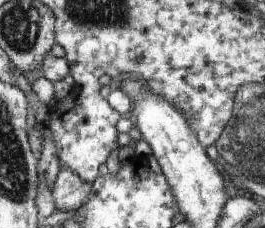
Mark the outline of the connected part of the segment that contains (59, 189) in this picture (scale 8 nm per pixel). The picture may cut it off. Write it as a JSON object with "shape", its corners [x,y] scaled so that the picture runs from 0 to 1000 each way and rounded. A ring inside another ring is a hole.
{"shape":[[[234,728],[192,825],[208,899],[226,930],[287,925],[332,886],[343,820],[340,798],[317,798],[309,781],[294,781],[294,763]]]}

